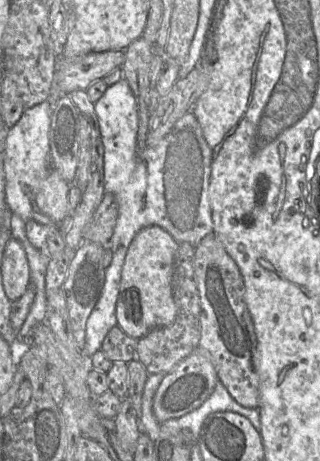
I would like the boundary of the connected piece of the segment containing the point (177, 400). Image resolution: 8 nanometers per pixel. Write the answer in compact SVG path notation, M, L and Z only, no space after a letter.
M197 348L164 376L153 399L155 417L162 423L197 409L214 391L218 381L217 371L212 361L201 348Z

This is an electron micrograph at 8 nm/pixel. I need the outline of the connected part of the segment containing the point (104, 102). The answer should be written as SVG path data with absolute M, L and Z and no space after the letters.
M124 78L108 86L101 99L95 103L95 111L105 148L105 191L114 195L119 215L112 238L105 246L113 253L112 262L105 270L102 293L86 323L82 352L87 359L101 350L106 334L117 325L116 303L122 268L129 246L138 232L145 227L157 225L178 243L187 242L194 247L214 232L210 201L212 153L194 112L184 114L157 145L137 152L137 102Z

